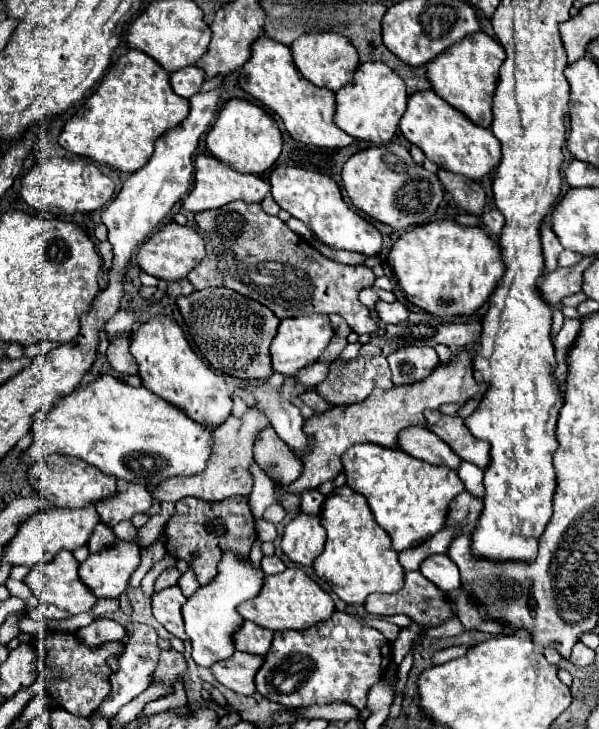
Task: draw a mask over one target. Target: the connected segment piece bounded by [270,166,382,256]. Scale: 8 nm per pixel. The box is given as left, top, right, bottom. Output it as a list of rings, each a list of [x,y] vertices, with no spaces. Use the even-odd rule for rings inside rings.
[[[278,166],[270,172],[270,184],[272,184],[272,198],[276,200],[276,204],[282,210],[290,212],[294,218],[302,220],[326,246],[338,250],[362,252],[366,256],[376,256],[380,252],[382,248],[380,232],[368,220],[364,220],[346,206],[338,184],[330,176],[298,166]]]

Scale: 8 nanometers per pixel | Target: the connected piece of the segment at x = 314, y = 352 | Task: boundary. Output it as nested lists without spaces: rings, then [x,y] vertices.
[[[312,314],[312,316],[282,320],[278,334],[276,334],[276,338],[270,346],[274,370],[280,372],[280,374],[286,374],[286,376],[294,376],[300,368],[318,362],[318,358],[322,356],[322,352],[330,344],[332,336],[334,336],[334,328],[332,328],[326,314]]]

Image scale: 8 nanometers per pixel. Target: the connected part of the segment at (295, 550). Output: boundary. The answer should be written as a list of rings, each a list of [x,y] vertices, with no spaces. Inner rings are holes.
[[[300,512],[284,530],[282,550],[284,554],[302,566],[312,566],[314,558],[322,554],[326,542],[326,530],[320,518],[314,514]]]

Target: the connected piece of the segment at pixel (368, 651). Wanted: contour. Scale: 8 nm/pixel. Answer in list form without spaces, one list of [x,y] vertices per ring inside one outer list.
[[[334,612],[328,622],[320,622],[310,630],[274,634],[272,648],[256,674],[256,688],[264,698],[286,708],[346,700],[364,710],[368,688],[384,676],[390,662],[392,644],[376,628],[364,624],[358,614]]]

